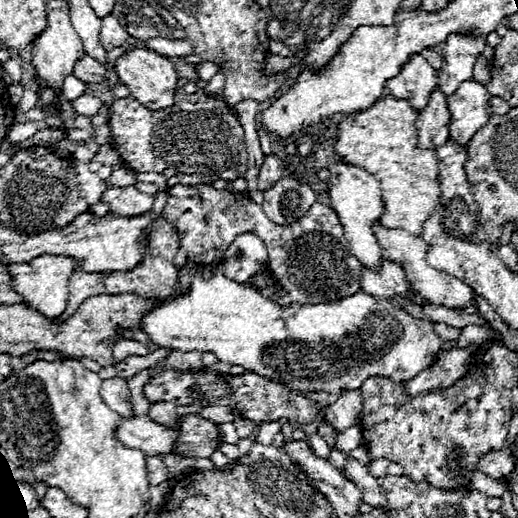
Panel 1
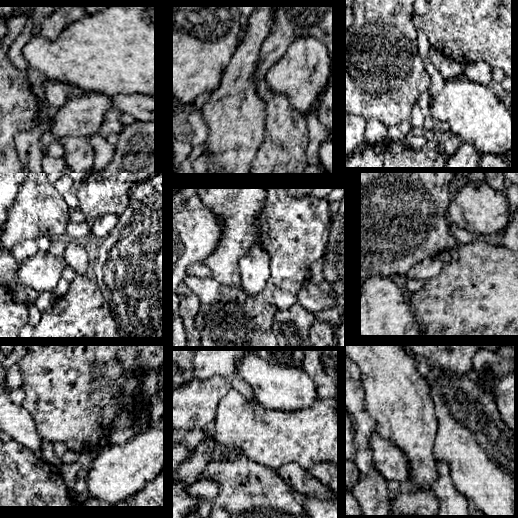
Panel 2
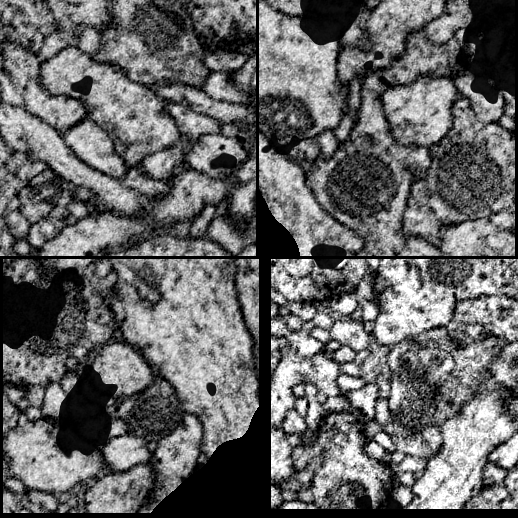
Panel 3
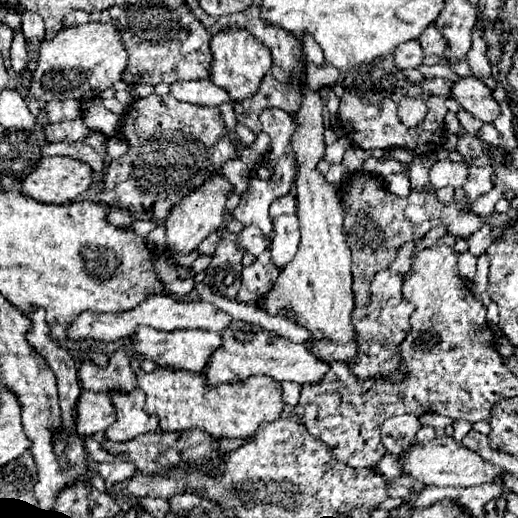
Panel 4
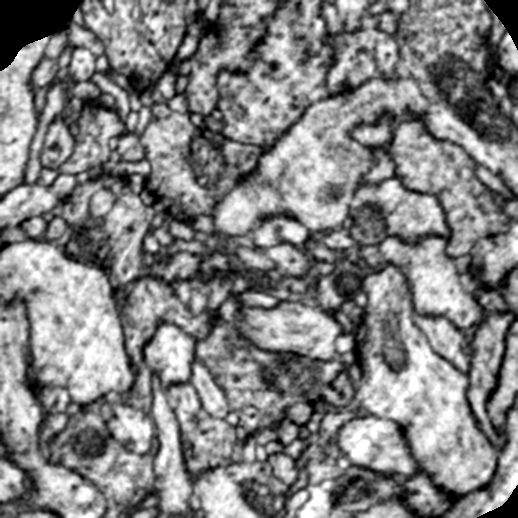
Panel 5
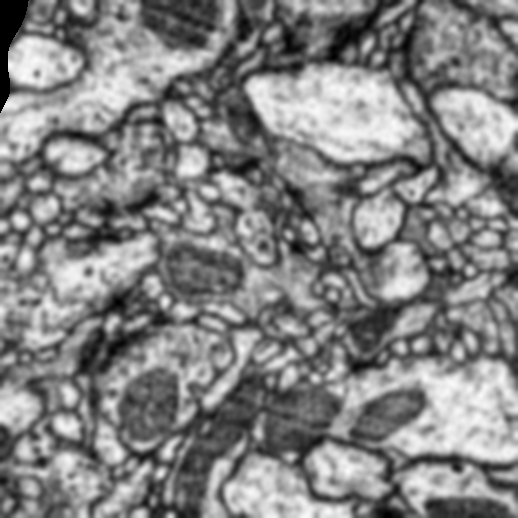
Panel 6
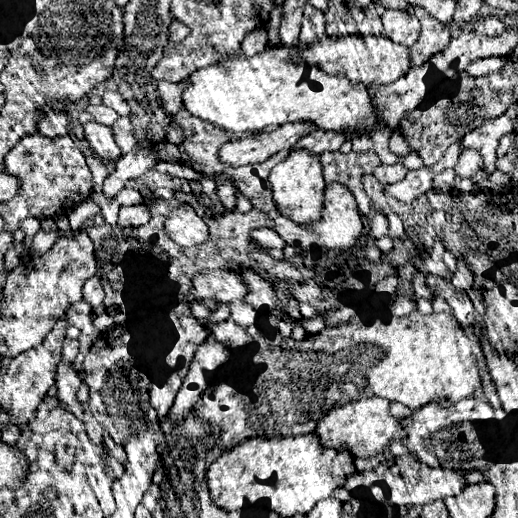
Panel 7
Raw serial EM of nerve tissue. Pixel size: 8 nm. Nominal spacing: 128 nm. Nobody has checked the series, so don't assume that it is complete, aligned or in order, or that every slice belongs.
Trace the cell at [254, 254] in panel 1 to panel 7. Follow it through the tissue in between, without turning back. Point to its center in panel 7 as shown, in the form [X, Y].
[417, 361]

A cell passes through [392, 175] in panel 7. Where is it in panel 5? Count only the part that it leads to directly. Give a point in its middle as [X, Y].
[282, 465]

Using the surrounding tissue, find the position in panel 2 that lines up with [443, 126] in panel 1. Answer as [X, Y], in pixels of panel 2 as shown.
[311, 478]

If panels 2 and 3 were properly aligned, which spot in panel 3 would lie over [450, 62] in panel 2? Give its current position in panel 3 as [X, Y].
[11, 484]

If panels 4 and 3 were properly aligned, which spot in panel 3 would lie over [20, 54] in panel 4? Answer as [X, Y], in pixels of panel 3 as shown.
[68, 491]

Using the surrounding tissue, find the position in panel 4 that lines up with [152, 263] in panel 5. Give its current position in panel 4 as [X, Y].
[316, 123]

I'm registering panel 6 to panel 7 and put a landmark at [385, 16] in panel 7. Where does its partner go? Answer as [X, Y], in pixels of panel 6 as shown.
[489, 63]

